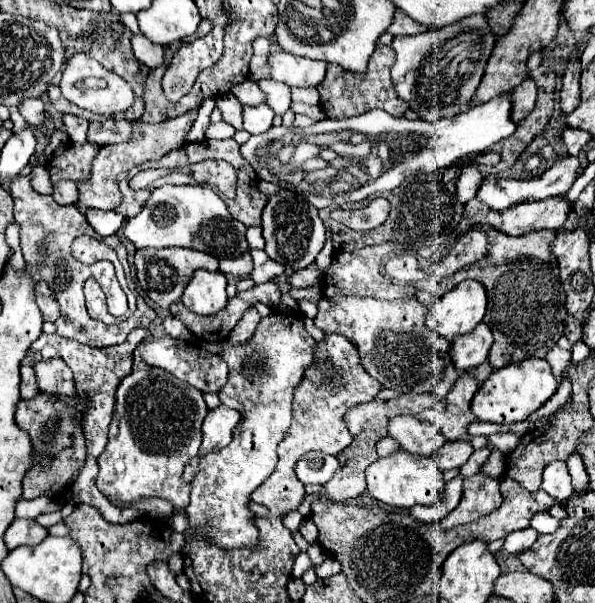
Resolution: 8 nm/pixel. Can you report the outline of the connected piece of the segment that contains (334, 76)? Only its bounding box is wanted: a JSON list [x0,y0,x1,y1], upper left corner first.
[317,44,407,118]

